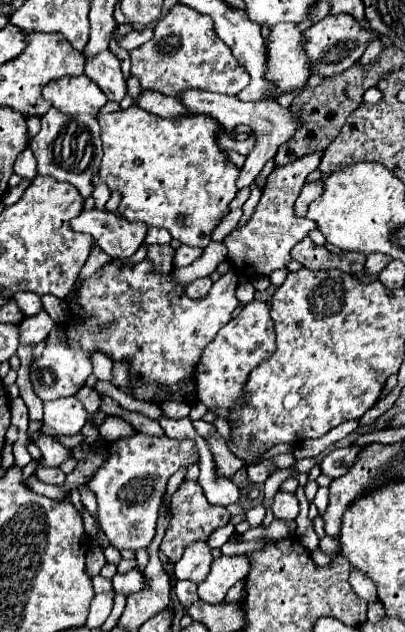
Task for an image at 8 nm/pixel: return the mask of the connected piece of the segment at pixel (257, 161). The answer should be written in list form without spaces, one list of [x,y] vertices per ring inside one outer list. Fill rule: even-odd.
[[[188,90],[188,94],[182,94],[180,100],[184,102],[184,106],[188,106],[192,112],[196,114],[208,114],[212,118],[216,118],[218,122],[222,122],[222,126],[232,136],[232,132],[239,124],[246,124],[254,130],[256,134],[256,152],[252,152],[254,158],[248,158],[246,156],[246,162],[240,170],[240,178],[238,178],[238,188],[244,188],[244,186],[250,186],[254,182],[254,178],[260,174],[260,170],[264,168],[264,164],[274,158],[276,150],[288,142],[294,132],[300,128],[300,118],[290,112],[290,108],[284,108],[280,106],[278,102],[270,100],[262,100],[262,102],[242,102],[238,100],[236,96],[224,96],[224,94],[212,94],[212,92],[204,92],[204,90]]]

